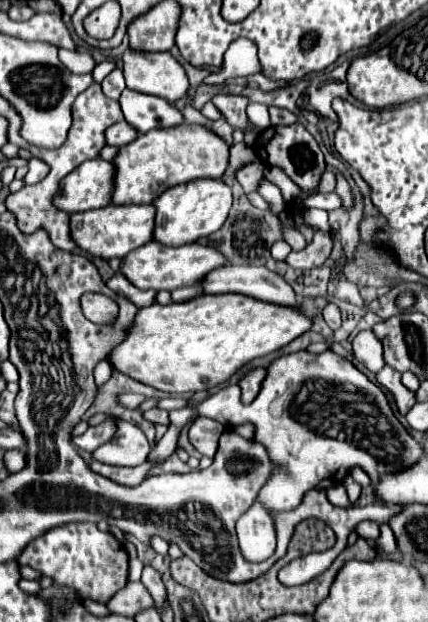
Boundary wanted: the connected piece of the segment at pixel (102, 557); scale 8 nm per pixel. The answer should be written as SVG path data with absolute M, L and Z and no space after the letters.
M78 522L48 530L44 536L32 540L18 556L22 566L32 566L44 576L52 576L56 584L74 588L80 598L92 598L106 604L118 588L128 582L128 554L124 546L108 532L100 532L96 524Z

